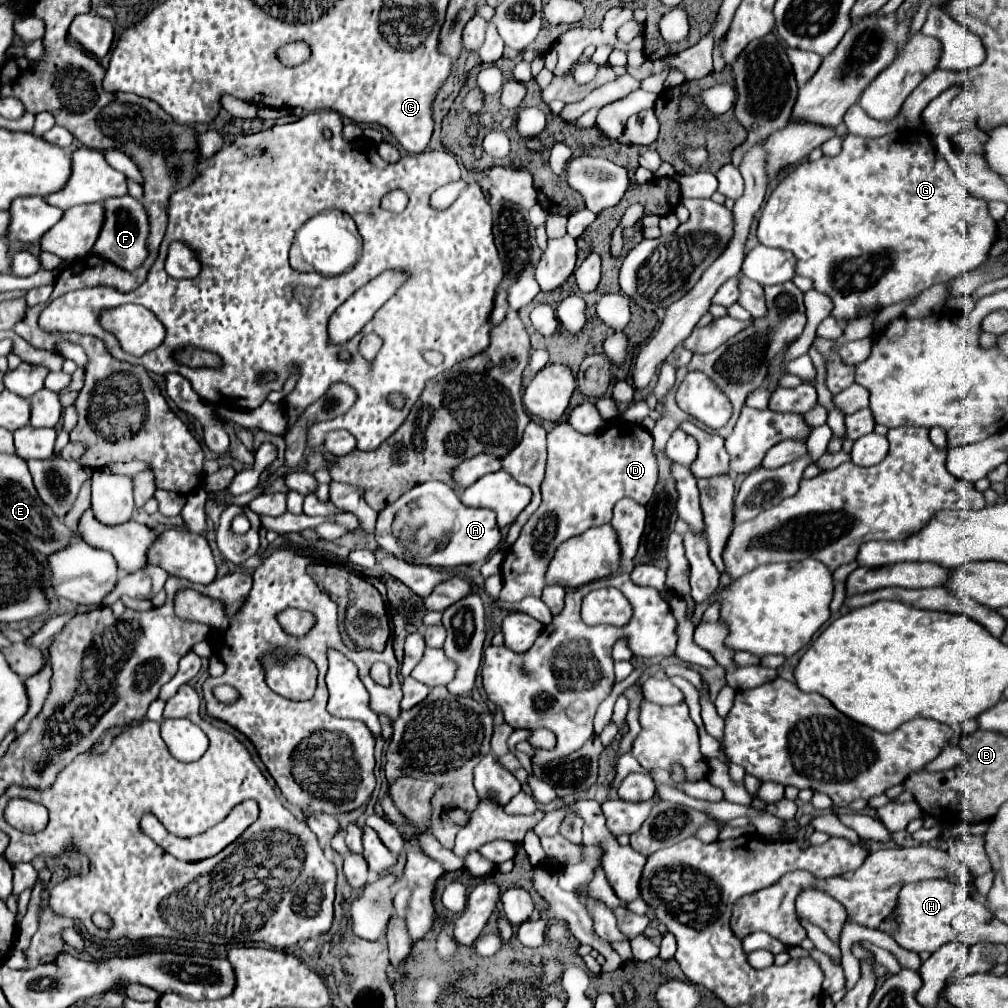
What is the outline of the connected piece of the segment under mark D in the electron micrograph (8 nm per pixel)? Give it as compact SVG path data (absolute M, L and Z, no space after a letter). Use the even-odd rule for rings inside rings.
M566 422L556 424L556 428L548 434L548 468L546 468L546 478L542 482L542 504L530 516L528 524L524 524L518 540L510 546L510 552L506 552L506 558L502 562L504 586L500 592L500 602L516 604L526 596L540 598L544 588L544 574L548 562L554 558L556 548L568 538L574 538L592 526L608 524L612 520L612 508L620 498L632 498L638 504L646 504L652 498L656 478L658 470L656 470L656 458L652 454L652 436L646 428L624 422L608 426L608 430L604 430L602 434L584 436L572 430L572 426L568 426Z

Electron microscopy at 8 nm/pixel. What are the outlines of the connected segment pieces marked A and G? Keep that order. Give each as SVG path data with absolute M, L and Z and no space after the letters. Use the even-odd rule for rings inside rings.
M424 482L424 484L420 484L420 490L416 490L416 488L418 486L414 486L412 490L408 490L406 494L402 494L392 506L384 508L378 514L376 542L386 552L390 552L396 558L408 560L412 564L424 564L424 566L434 566L434 568L456 568L456 566L462 566L462 564L474 564L474 562L486 560L488 554L500 544L502 534L500 534L500 528L496 524L496 512L494 510L488 510L488 508L470 508L470 506L464 506L462 502L458 502L458 500L450 500L450 498L458 498L458 496L444 482ZM422 498L436 498L442 504L446 504L444 508L450 510L450 520L452 522L450 524L432 524L432 520L428 522L428 506L426 506L426 502L422 502Z
M900 128L898 132L892 132L892 134L886 134L880 138L872 138L872 140L848 134L844 138L844 146L842 146L842 152L838 156L834 156L834 158L822 156L816 162L812 162L812 160L800 162L772 190L768 202L764 204L764 208L760 212L760 222L758 222L758 240L760 240L760 244L764 244L768 248L792 252L796 258L796 274L808 276L818 292L824 292L832 298L832 302L834 302L832 316L836 318L836 322L840 326L844 326L856 318L868 316L870 312L878 312L890 304L898 304L898 302L904 302L908 298L914 298L916 294L930 288L932 284L954 280L954 278L982 266L988 260L988 252L992 248L992 242L996 240L996 220L988 214L988 202L974 198L966 190L966 186L962 186L958 182L958 178L956 178L954 170L948 166L948 162L936 154L934 144L932 144L928 134L924 134L920 130Z

